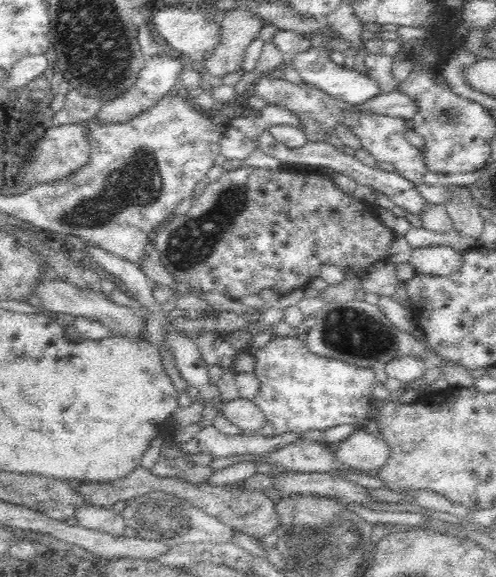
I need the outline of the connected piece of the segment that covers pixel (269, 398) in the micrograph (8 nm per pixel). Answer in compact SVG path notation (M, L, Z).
M298 336L273 337L265 346L256 351L254 357L254 373L260 383L260 390L252 399L266 416L266 423L255 433L264 437L280 435L280 433L303 433L316 429L332 429L336 425L354 425L367 420L369 409L374 399L372 393L377 385L376 368L358 367L345 361L316 355L309 351L304 340Z

